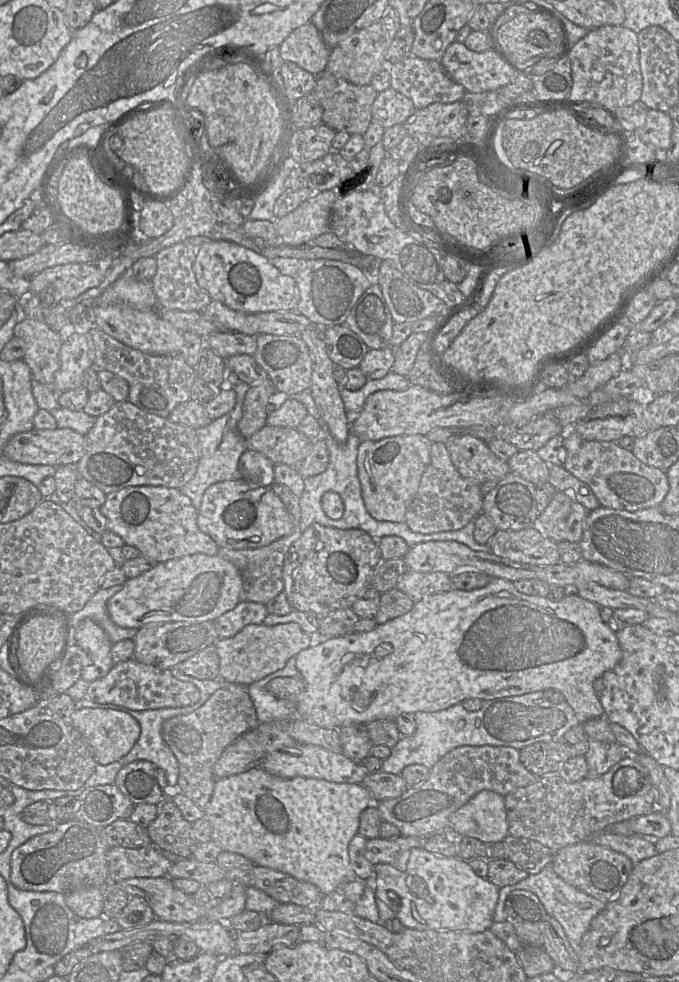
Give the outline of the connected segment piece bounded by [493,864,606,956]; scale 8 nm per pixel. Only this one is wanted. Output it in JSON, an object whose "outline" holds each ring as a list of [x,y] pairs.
{"outline":[[[548,864],[537,874],[528,875],[526,878],[514,885],[499,888],[499,897],[493,914],[494,922],[506,921],[507,915],[505,913],[505,902],[508,895],[514,890],[526,890],[532,892],[538,897],[547,915],[561,925],[569,944],[578,956],[579,945],[581,944],[583,935],[590,926],[590,922],[601,911],[603,911],[606,906],[606,903],[566,883],[554,872],[552,865]]]}

